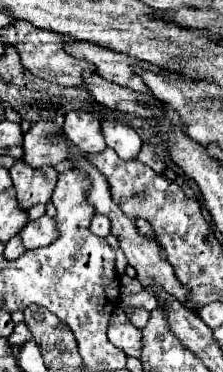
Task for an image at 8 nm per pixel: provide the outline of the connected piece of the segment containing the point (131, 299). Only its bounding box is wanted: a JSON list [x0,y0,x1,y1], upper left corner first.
[120,289,158,311]

